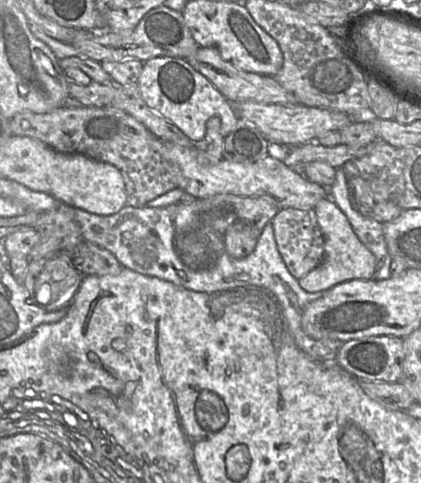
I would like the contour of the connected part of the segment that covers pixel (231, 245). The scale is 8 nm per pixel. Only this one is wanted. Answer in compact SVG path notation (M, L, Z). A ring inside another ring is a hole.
M235 223L222 235L227 253L235 259L249 256L255 250L257 238L261 233L256 226L244 225L247 223Z

